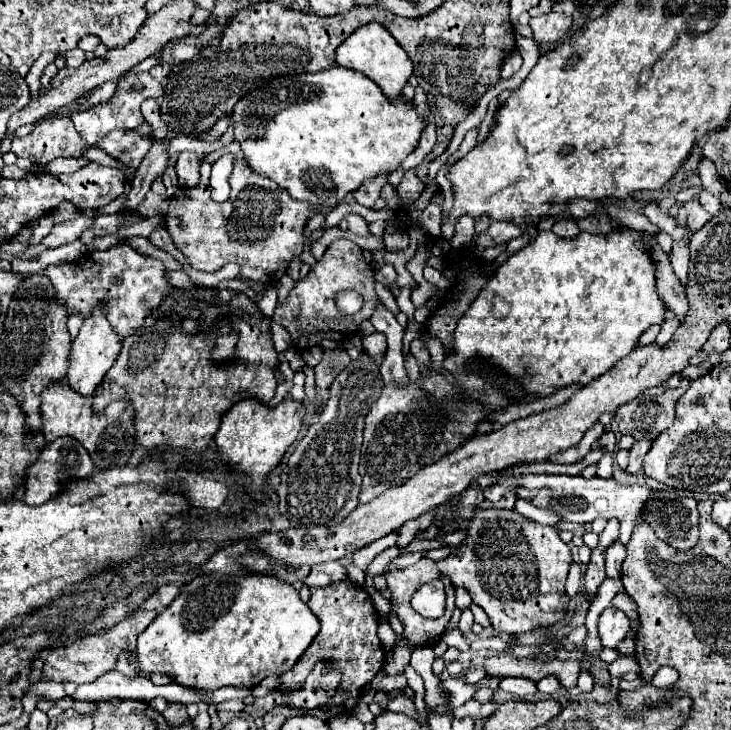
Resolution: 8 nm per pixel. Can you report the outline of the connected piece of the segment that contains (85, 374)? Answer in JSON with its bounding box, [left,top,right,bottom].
[66,308,122,396]

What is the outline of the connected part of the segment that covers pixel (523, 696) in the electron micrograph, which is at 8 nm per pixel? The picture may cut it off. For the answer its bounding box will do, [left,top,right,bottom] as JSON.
[498,678,538,700]

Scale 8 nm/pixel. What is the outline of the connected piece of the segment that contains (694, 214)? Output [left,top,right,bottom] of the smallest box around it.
[682,200,712,232]

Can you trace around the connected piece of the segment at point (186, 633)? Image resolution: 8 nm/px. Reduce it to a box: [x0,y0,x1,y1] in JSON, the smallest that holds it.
[136,572,318,690]

